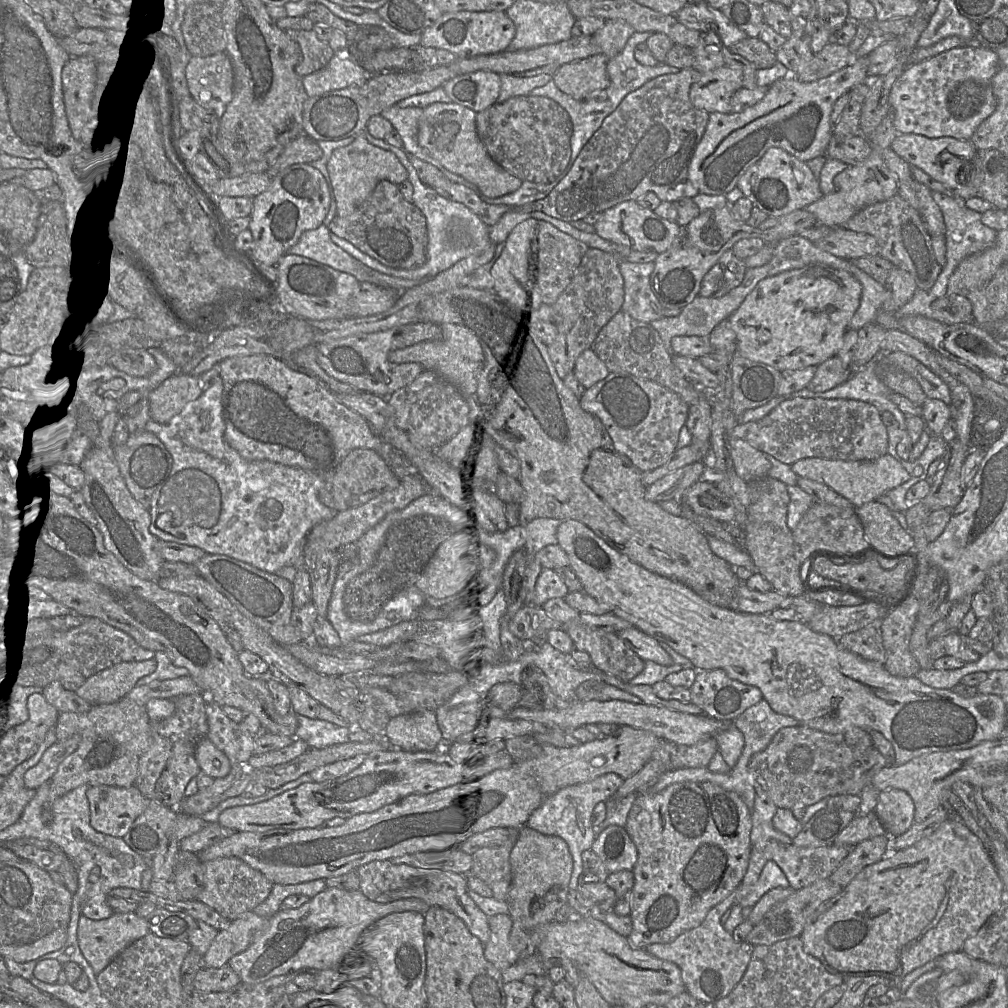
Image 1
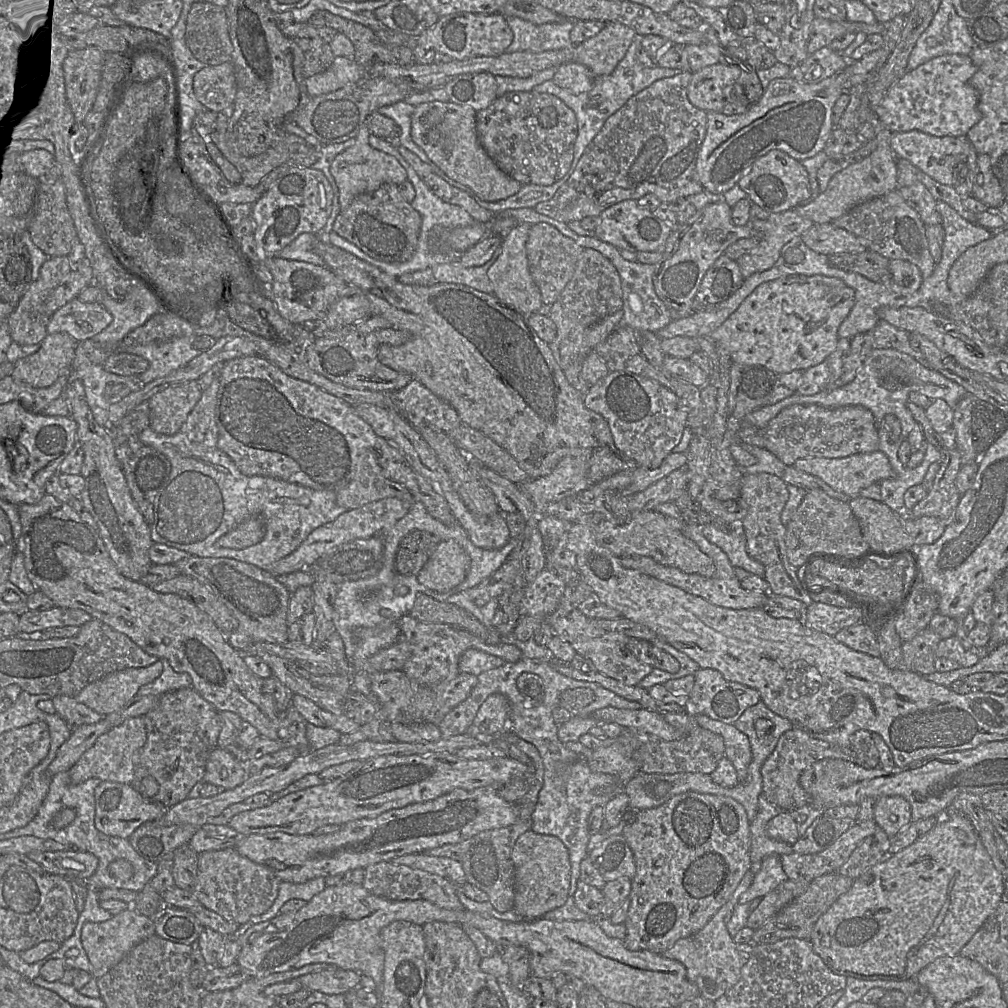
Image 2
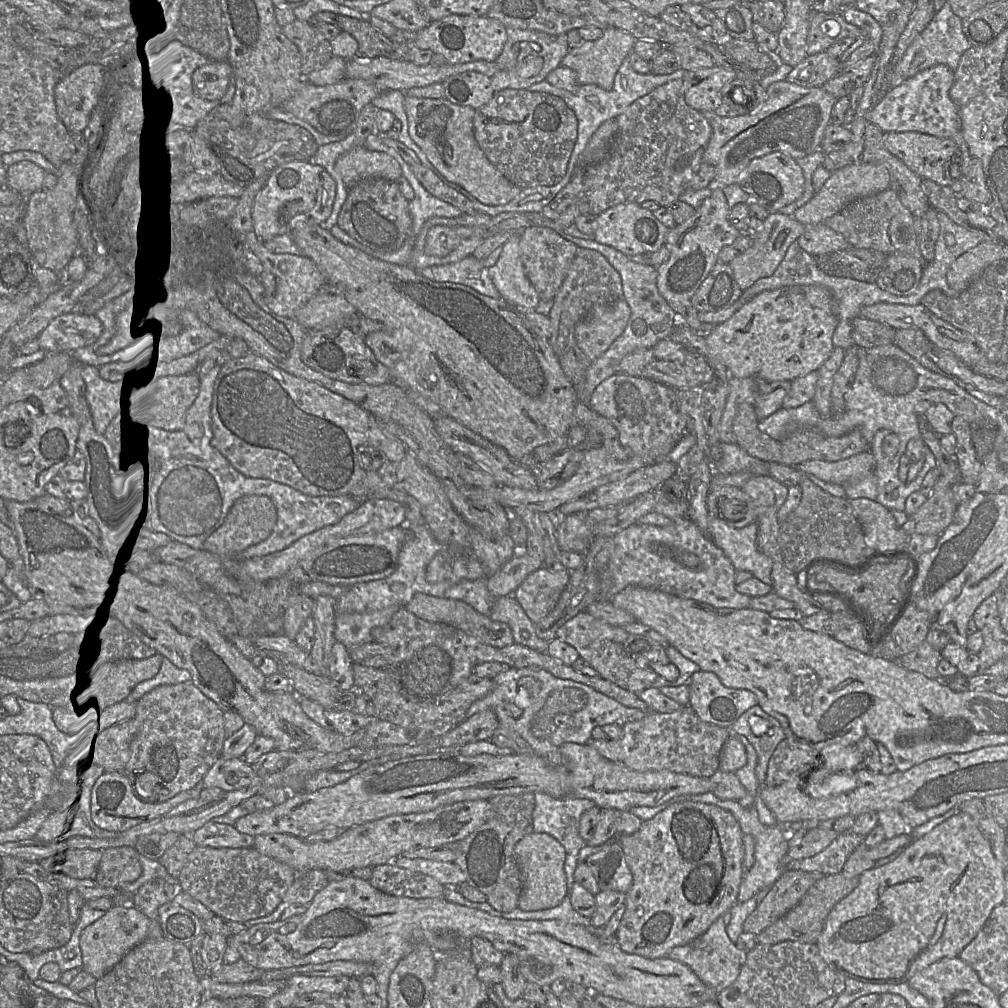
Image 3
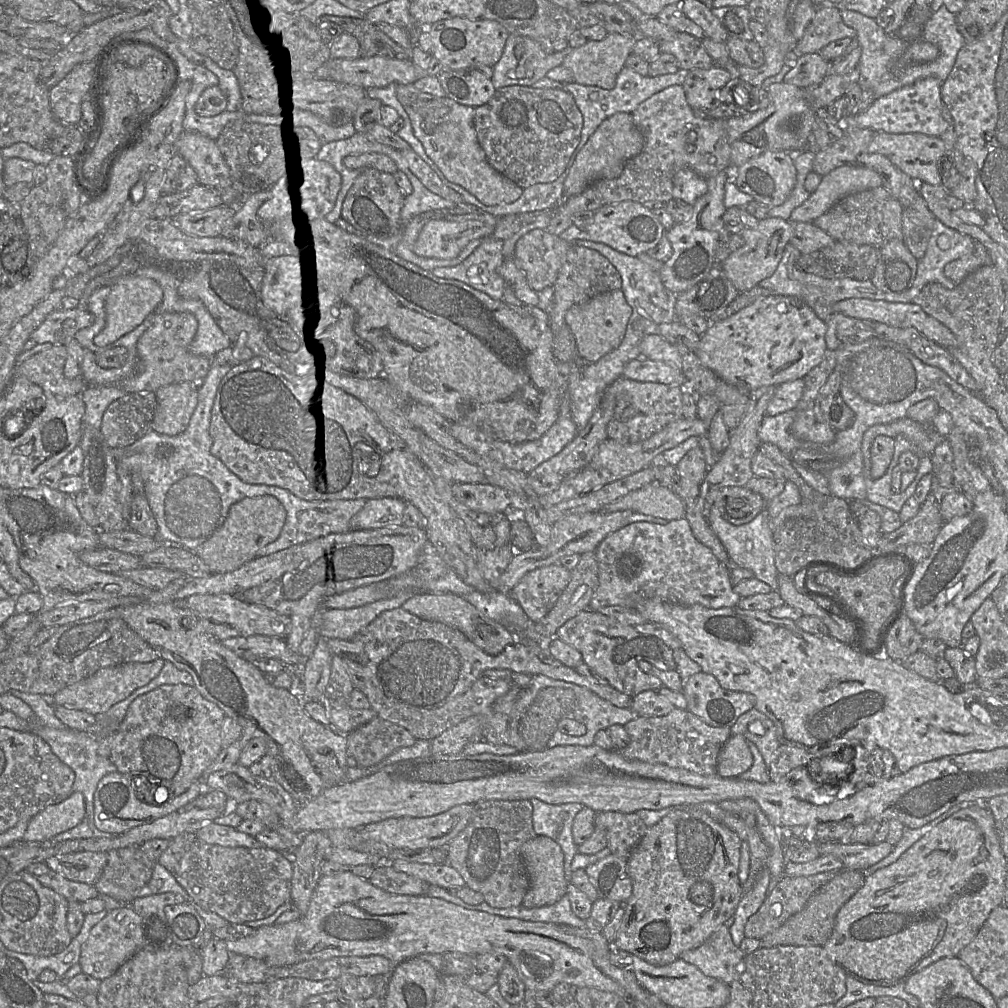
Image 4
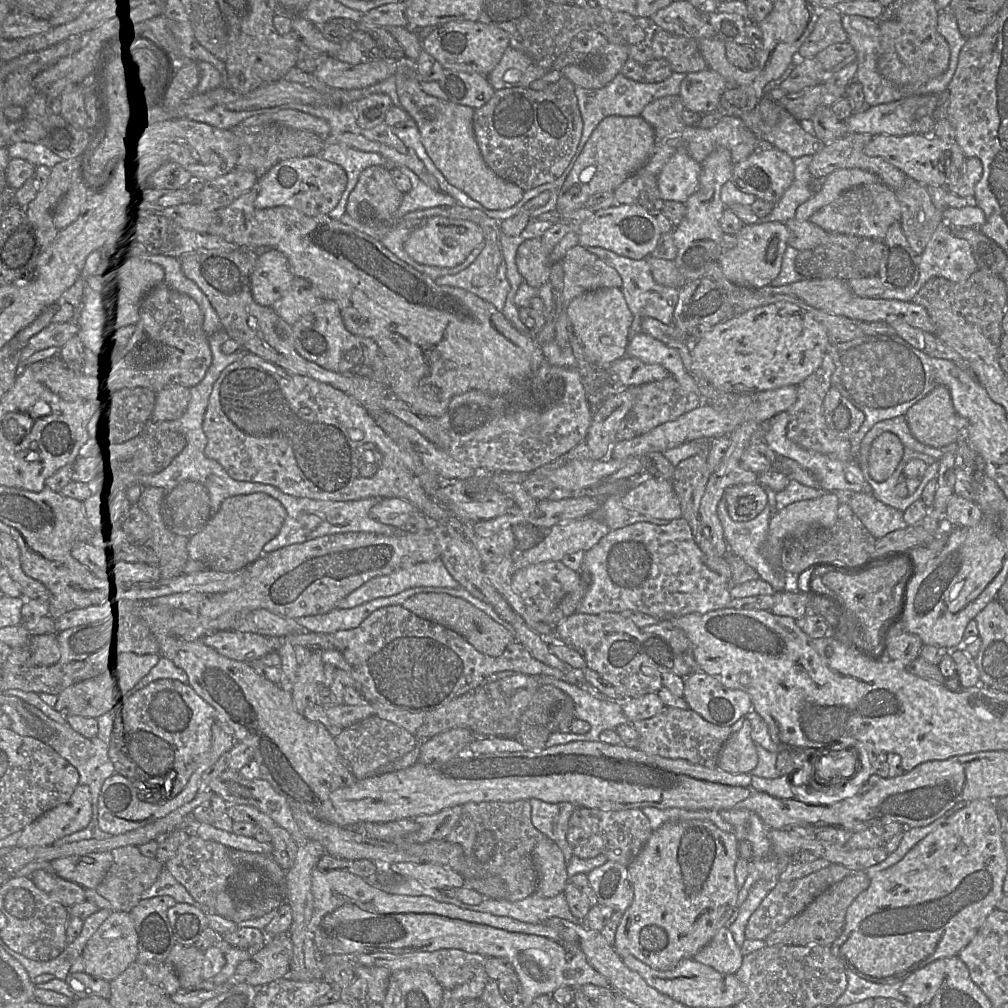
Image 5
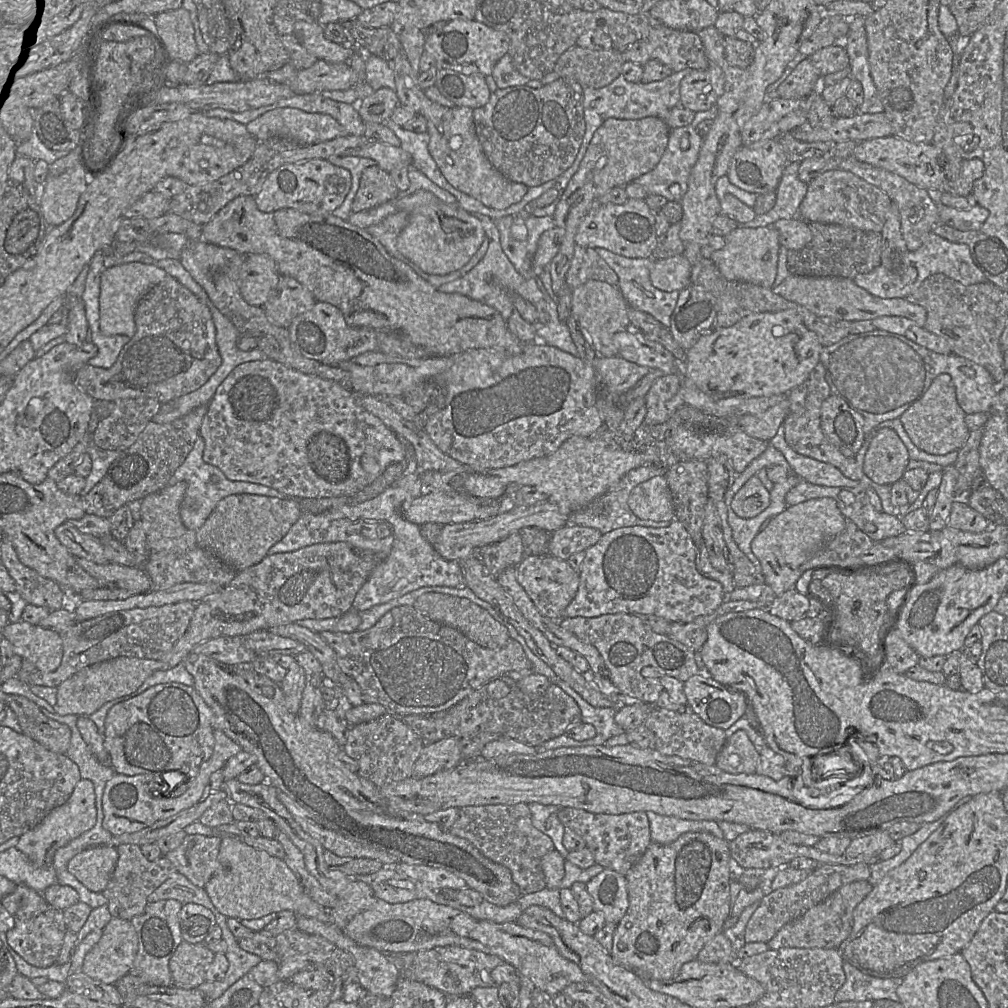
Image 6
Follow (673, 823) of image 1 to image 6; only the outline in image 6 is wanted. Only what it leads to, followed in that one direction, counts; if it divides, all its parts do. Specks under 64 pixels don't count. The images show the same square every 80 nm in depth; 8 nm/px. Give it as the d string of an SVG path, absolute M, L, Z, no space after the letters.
M687 832L666 845L651 843L643 856L626 874L629 907L614 933L613 960L644 977L668 980L676 977L682 966L695 960L703 947L718 933L731 915L730 883L734 864L729 842L707 832Z

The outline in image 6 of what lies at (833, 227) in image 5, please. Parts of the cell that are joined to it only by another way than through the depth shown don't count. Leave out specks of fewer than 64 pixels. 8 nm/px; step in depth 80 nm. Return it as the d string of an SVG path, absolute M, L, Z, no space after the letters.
M834 169L820 174L808 183L798 216L808 223L839 224L881 233L892 205L891 198L880 188L850 171Z

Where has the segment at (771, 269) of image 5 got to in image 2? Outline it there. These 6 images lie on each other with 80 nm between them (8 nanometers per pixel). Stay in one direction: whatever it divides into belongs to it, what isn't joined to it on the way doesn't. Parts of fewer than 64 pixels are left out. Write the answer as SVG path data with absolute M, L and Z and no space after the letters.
M795 209L772 213L767 221L769 228L761 235L758 247L736 260L744 279L770 269L778 260L783 246L814 225L811 220L801 217Z

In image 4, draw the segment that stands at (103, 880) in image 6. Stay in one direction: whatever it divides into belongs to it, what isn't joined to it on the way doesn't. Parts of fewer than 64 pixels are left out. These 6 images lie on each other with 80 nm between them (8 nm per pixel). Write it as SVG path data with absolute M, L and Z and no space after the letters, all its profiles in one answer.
M83 851L55 855L46 859L44 863L71 881L94 885L101 876L107 860L106 852Z

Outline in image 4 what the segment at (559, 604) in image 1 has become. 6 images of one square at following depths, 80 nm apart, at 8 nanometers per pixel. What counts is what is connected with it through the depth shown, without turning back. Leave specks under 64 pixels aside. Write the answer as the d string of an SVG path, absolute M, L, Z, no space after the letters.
M591 609L581 611L557 630L556 637L580 651L585 664L599 676L605 678L613 688L630 697L643 691L658 691L663 686L657 676L645 673L640 669L639 661L645 660L662 671L676 670L677 668L673 650L660 638L644 635L638 632L634 626L623 624L599 611Z

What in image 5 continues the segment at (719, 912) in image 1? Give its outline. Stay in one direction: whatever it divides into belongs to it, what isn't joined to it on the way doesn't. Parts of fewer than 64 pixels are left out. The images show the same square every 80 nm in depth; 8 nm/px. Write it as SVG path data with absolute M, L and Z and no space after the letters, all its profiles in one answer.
M723 926L693 959L723 974L735 974L743 961L740 947L731 931Z

